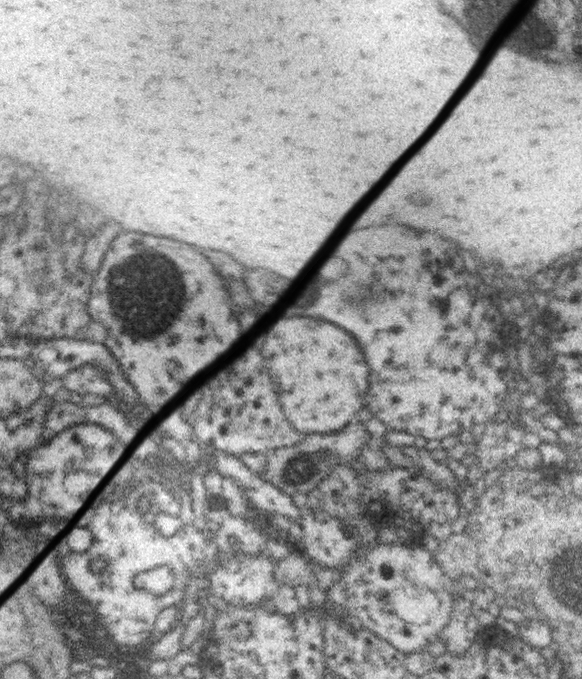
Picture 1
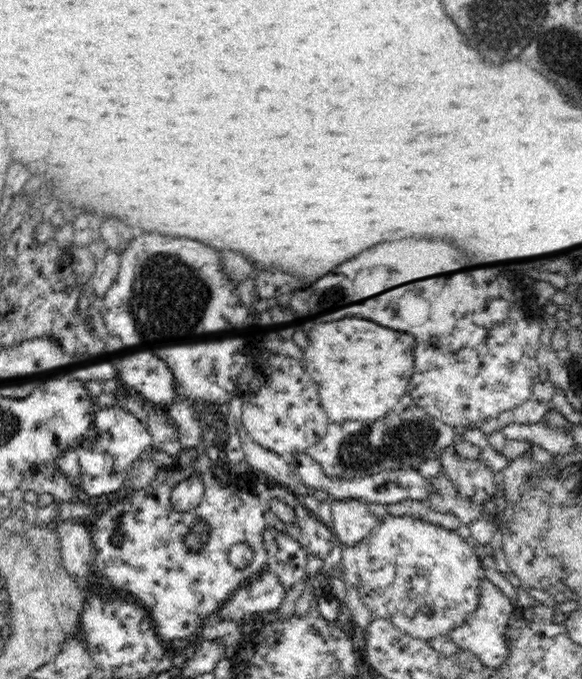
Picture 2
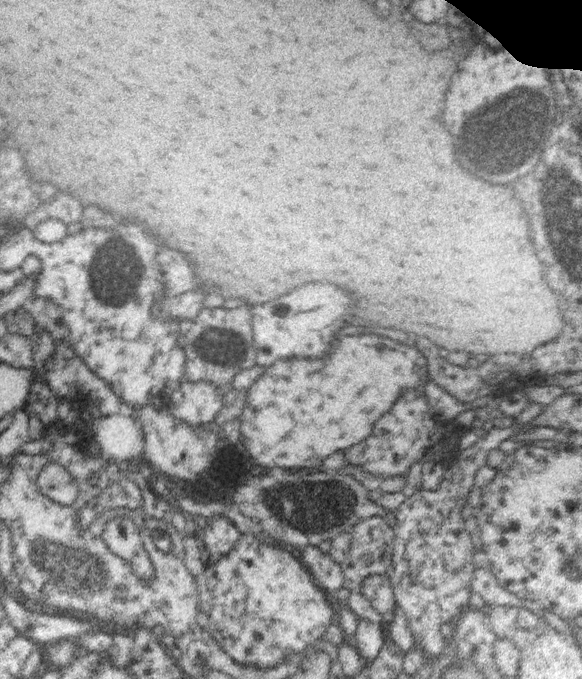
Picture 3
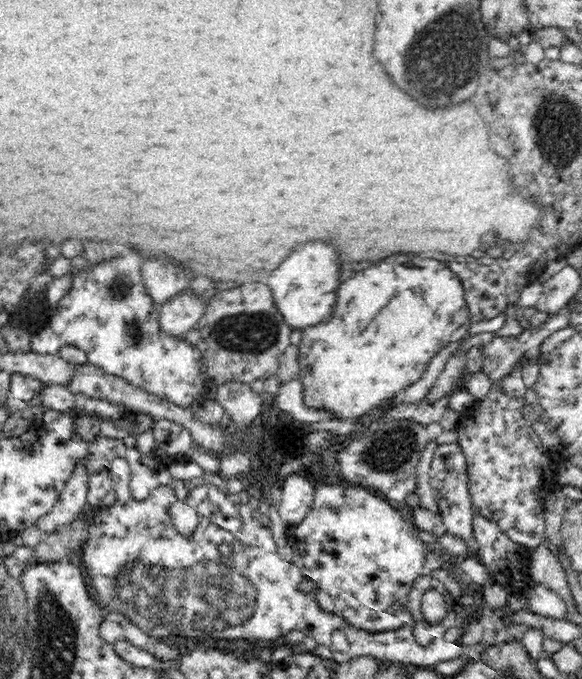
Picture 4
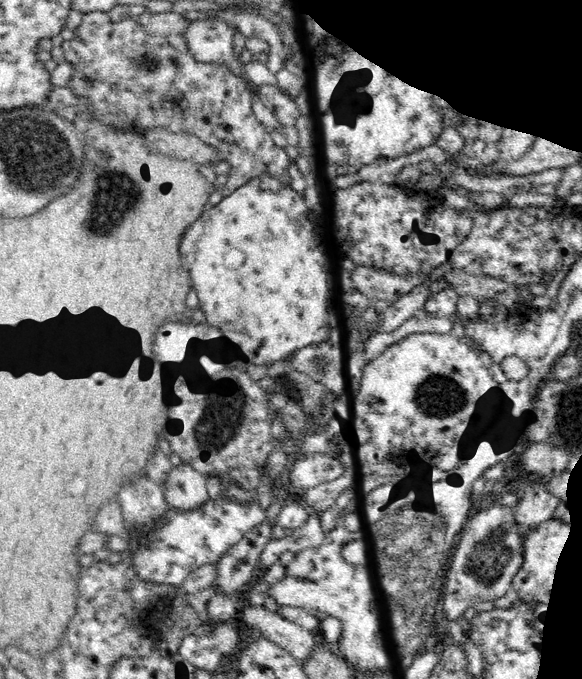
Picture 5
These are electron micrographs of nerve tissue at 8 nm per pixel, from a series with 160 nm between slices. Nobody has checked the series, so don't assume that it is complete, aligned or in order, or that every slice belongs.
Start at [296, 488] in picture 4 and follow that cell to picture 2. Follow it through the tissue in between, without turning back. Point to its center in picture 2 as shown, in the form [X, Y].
[352, 521]

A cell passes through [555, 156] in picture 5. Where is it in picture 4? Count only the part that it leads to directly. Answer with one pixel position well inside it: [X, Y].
[581, 540]

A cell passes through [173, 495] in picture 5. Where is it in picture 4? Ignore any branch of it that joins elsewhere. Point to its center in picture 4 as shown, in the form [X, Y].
[177, 317]

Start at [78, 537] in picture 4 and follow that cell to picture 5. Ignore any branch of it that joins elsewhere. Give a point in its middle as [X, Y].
[328, 668]

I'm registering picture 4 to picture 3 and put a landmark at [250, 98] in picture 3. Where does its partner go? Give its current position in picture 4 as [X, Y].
[196, 87]

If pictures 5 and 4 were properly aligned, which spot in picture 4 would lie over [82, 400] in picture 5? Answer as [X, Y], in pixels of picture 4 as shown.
[219, 197]

